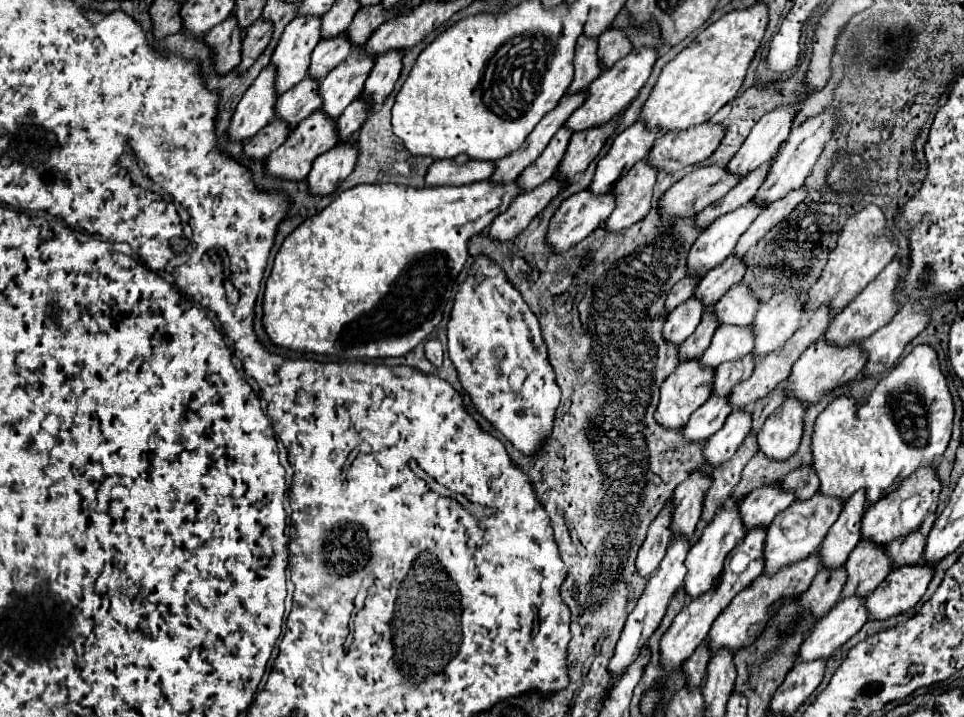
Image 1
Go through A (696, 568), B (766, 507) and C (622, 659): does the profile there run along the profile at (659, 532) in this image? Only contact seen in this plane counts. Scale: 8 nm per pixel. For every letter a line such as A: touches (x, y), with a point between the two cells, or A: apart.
A: apart
B: apart
C: touches (662, 558)

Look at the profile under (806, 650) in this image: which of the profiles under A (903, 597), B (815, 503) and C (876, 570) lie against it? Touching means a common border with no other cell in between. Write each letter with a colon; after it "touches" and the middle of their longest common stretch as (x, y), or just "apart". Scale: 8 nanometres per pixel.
A: touches (865, 608)
B: apart
C: touches (851, 596)

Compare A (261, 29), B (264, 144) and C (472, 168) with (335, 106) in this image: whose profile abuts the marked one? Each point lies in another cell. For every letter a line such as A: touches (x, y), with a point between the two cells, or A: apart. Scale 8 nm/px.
A: apart
B: apart
C: apart

